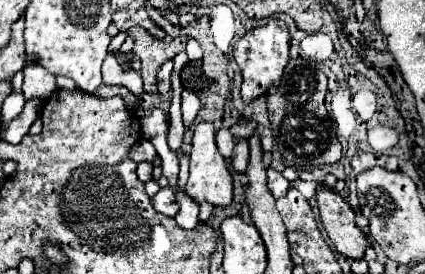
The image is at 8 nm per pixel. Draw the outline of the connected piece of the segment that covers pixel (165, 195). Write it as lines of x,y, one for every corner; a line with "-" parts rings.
170,186
160,188
160,192
152,198
152,206
154,206
154,210
162,212
164,216
174,218
174,216
178,214
178,208
180,208
178,202
176,202
176,192
174,192
174,188
170,188

